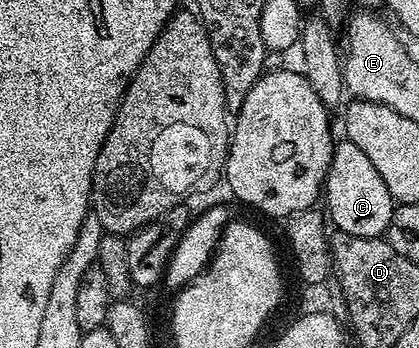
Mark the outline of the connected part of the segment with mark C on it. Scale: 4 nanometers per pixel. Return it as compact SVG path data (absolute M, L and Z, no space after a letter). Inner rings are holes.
M346 140L336 145L331 157L331 167L325 183L325 202L326 198L325 210L330 225L338 233L349 236L377 238L386 235L397 209L389 188L385 188L385 180L377 176L377 168L373 168L373 163L365 157L361 148L357 148L357 144Z

